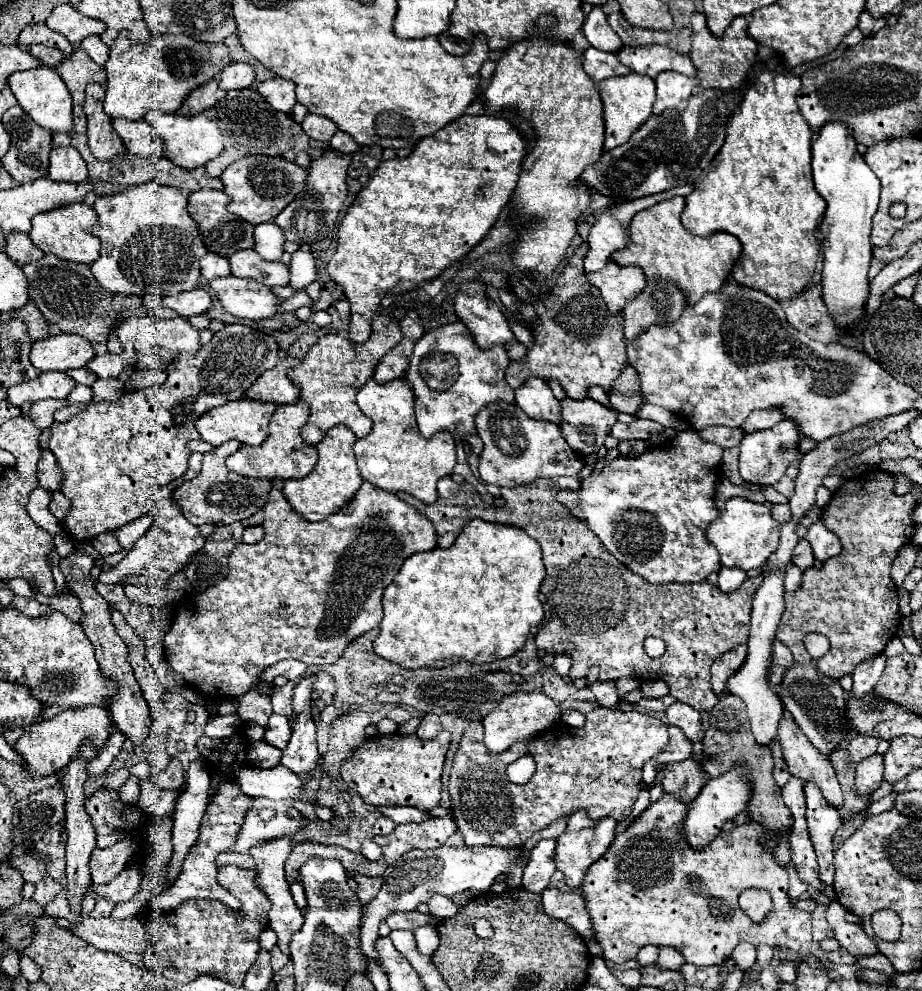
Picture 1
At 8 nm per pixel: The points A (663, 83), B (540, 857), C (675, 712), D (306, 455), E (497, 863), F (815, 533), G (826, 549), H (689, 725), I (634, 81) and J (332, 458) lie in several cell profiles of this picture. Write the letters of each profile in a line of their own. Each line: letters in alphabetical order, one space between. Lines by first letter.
A
B
C H
D
E
F G
I
J

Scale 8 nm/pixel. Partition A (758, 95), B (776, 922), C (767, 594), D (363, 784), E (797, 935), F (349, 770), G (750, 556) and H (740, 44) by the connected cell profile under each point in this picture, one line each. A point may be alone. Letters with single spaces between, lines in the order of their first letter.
A
B E
C
D F
G
H

